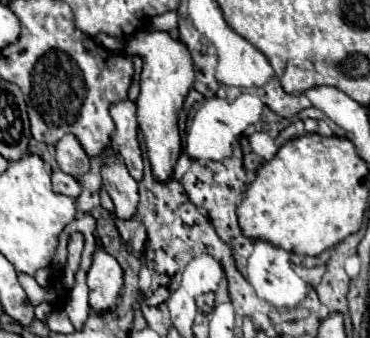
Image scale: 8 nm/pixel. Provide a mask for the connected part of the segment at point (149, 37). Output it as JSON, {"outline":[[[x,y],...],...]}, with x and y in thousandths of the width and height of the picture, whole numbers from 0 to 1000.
{"outline":[[[400,80],[368,92],[357,115],[346,115],[341,145],[351,169],[378,169],[389,180],[378,216],[378,287],[373,311],[373,370],[389,393],[411,512],[422,530],[443,536],[465,518],[470,488],[486,464],[486,399],[481,399],[481,328],[492,322],[497,287],[519,263],[524,246],[524,186],[508,139],[470,115],[454,92],[411,92]]]}

